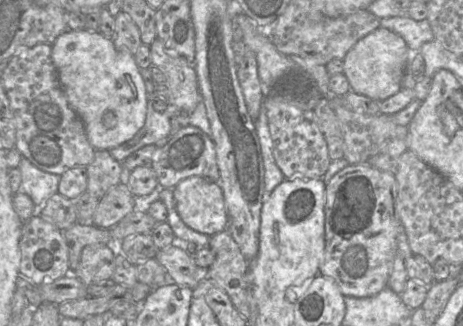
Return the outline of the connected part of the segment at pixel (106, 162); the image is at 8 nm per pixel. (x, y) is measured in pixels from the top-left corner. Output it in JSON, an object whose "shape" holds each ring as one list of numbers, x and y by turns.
{"shape":[[95,150,93,161,87,168,87,191,100,199,119,183,128,185,129,170,123,167,108,150]]}

